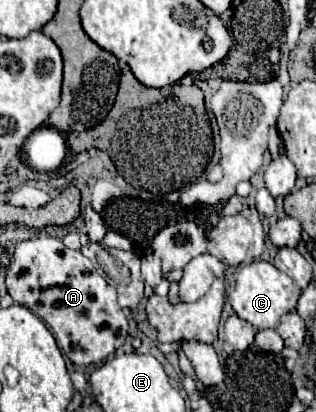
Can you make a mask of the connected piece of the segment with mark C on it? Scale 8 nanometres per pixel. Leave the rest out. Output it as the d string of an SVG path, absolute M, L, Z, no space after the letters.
M254 260L248 266L240 268L234 274L234 282L228 286L228 302L232 304L234 312L242 320L250 322L256 330L276 328L284 314L296 310L298 296L300 296L300 290L294 286L292 278L264 260Z

